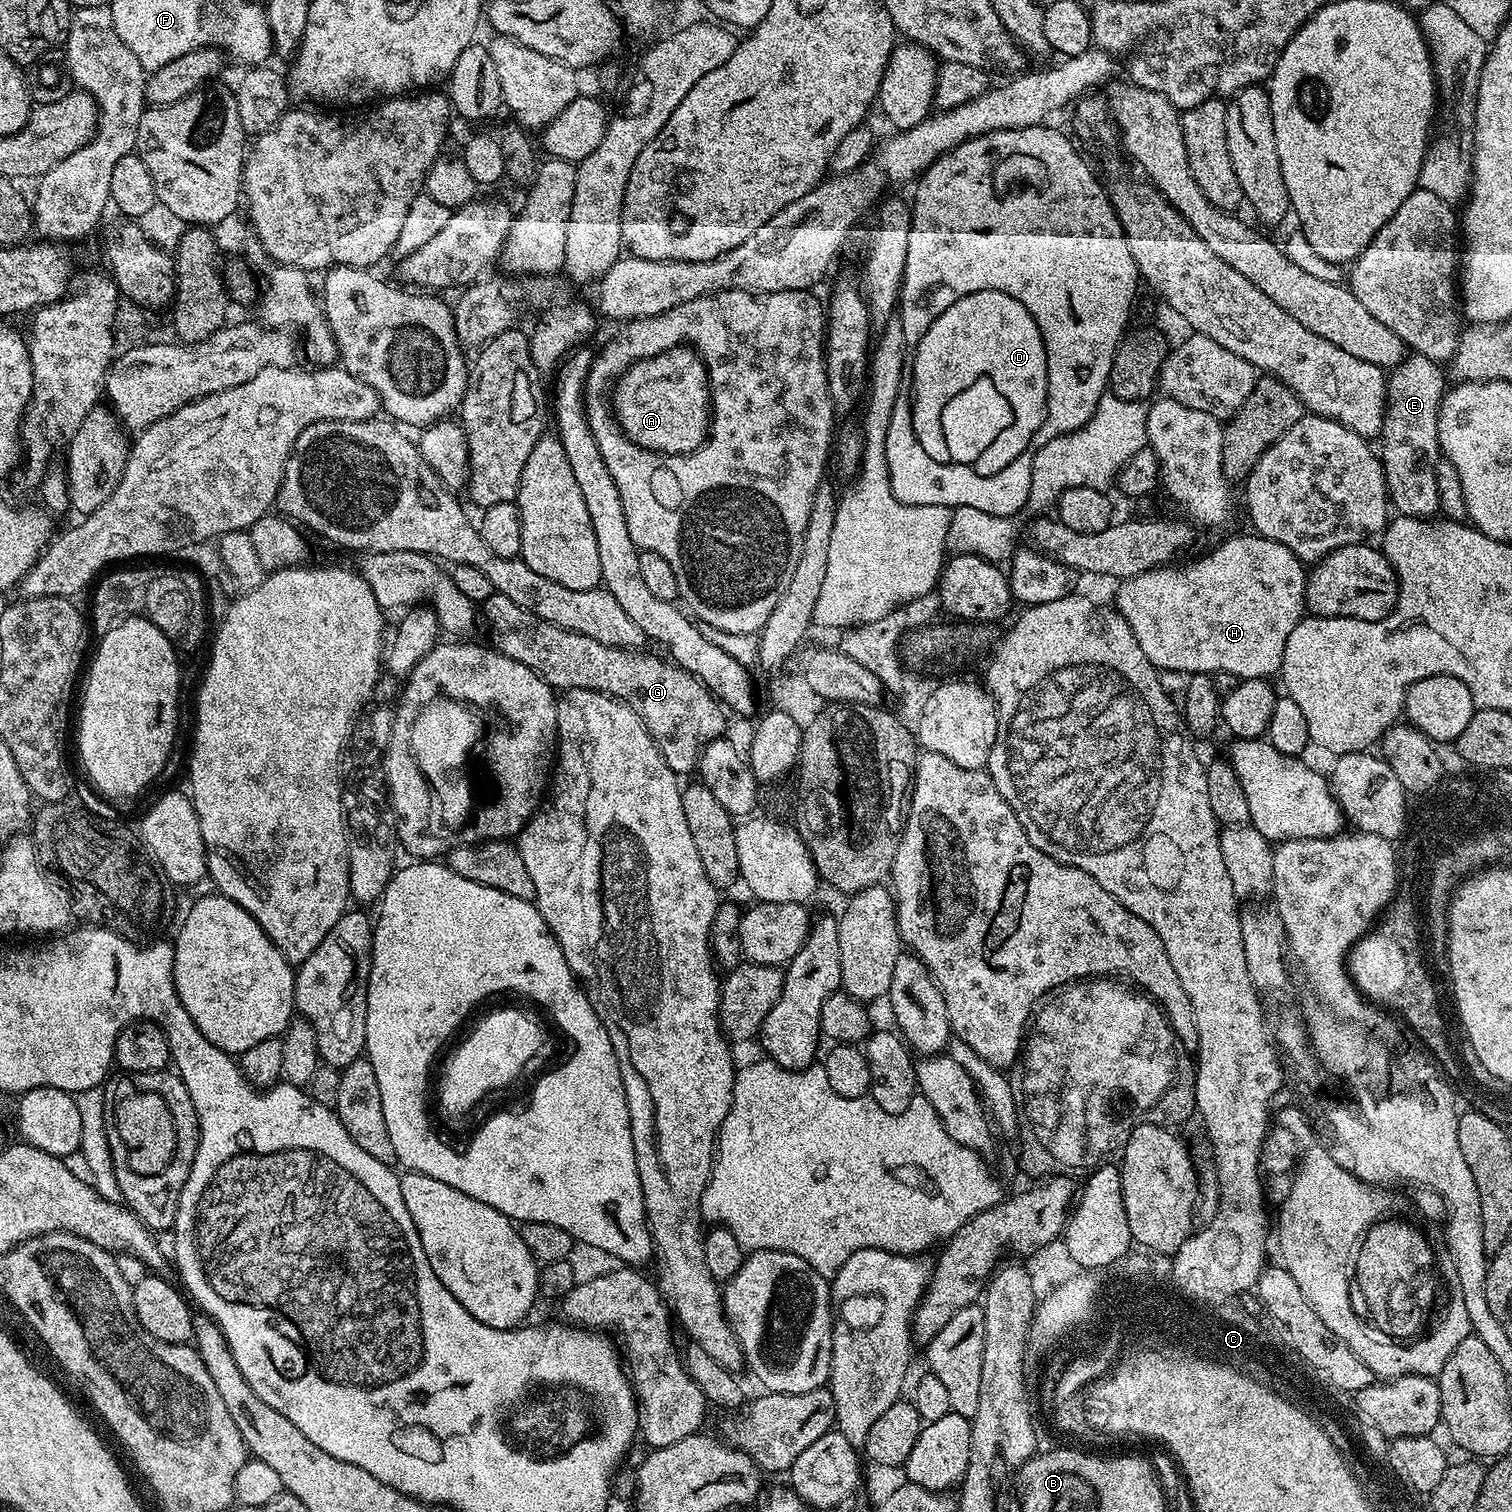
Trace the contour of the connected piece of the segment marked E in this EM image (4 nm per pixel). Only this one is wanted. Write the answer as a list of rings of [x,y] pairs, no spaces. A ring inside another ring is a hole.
[[[1408,354],[1405,355],[1403,362],[1391,369],[1386,376],[1388,406],[1384,410],[1384,426],[1378,437],[1379,443],[1384,443],[1381,448],[1378,448],[1380,465],[1384,467],[1391,507],[1401,516],[1409,516],[1419,520],[1435,517],[1440,512],[1438,478],[1436,477],[1436,465],[1442,459],[1438,434],[1439,410],[1442,399],[1440,368],[1441,365],[1437,361],[1417,354]]]

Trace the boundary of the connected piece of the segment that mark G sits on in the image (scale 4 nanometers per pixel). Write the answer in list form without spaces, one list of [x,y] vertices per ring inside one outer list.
[[[493,591],[490,599],[484,601],[482,616],[483,619],[484,616],[488,619],[488,628],[492,631],[491,643],[496,651],[534,670],[534,674],[541,676],[553,690],[570,688],[594,690],[603,695],[612,696],[629,707],[646,726],[650,738],[655,742],[656,749],[661,752],[666,765],[677,774],[695,773],[700,762],[700,751],[710,741],[719,740],[725,735],[726,712],[720,701],[708,691],[698,677],[692,676],[683,668],[676,667],[667,659],[658,660],[650,656],[646,650],[606,646],[602,642],[594,642],[594,638],[586,638],[586,634],[574,634],[570,630],[554,626],[530,614],[530,610],[522,610],[514,602],[510,602],[510,598],[506,598],[498,591]]]

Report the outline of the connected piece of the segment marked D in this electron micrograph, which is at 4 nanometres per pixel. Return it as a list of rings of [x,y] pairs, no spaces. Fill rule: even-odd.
[[[980,290],[978,294],[968,294],[966,298],[958,298],[958,302],[954,302],[954,306],[950,306],[949,309],[944,310],[942,314],[938,314],[938,318],[934,318],[934,322],[930,324],[930,330],[926,330],[926,334],[922,334],[922,342],[918,342],[918,346],[911,353],[910,380],[911,376],[913,402],[912,404],[910,403],[910,411],[912,414],[912,421],[914,422],[914,434],[918,438],[922,450],[926,450],[926,454],[930,454],[930,458],[934,458],[943,464],[954,463],[974,465],[976,472],[983,476],[998,474],[998,470],[1010,466],[1010,462],[1014,462],[1014,458],[1018,458],[1018,454],[1029,451],[1034,434],[1038,430],[1038,426],[1042,426],[1044,414],[1048,411],[1048,367],[1046,366],[1046,346],[1042,342],[1042,334],[1038,330],[1038,322],[1034,322],[1030,310],[1026,310],[1026,306],[1022,306],[1022,302],[1018,302],[1018,298],[1010,298],[1010,294],[1002,294],[998,290]],[[979,380],[989,380],[992,384],[976,384]],[[995,392],[1004,399],[1004,404],[990,405],[981,416],[973,418],[972,424],[967,424],[967,422],[964,421],[964,407],[976,408],[980,404],[980,396],[992,396]]]

